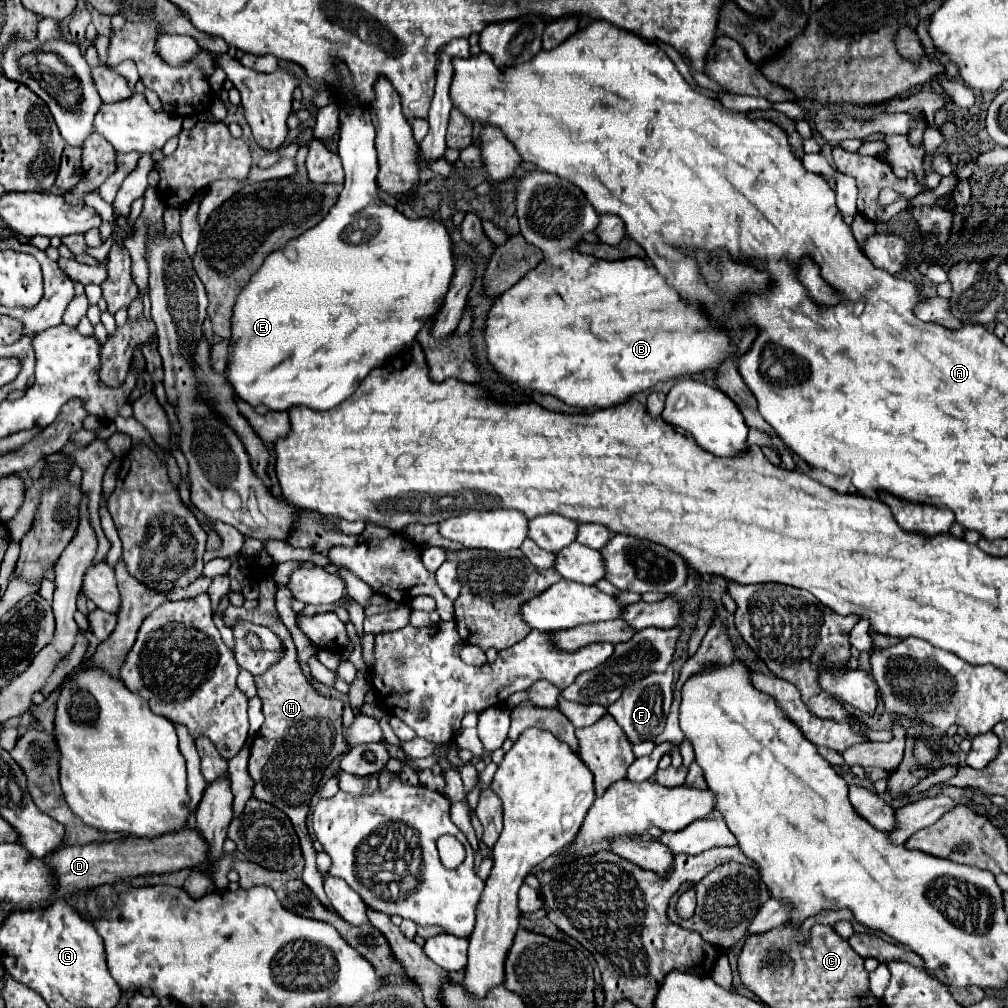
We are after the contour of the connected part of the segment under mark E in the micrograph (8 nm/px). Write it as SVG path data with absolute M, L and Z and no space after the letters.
M353 102L351 106L343 106L341 108L339 122L341 122L339 158L341 158L343 168L345 168L345 184L343 184L343 192L341 192L337 204L329 210L329 214L325 216L323 222L319 222L315 228L307 230L303 236L291 240L291 246L297 252L295 260L287 260L283 250L273 252L271 256L267 256L267 260L263 262L263 268L259 268L259 272L255 272L255 276L251 276L249 284L243 286L243 292L239 292L235 308L233 308L229 354L227 354L227 380L229 380L231 388L233 388L233 396L237 396L239 400L251 404L253 408L255 406L267 406L273 412L287 412L293 406L307 406L311 410L329 410L329 408L339 406L343 400L347 400L347 396L353 396L355 388L359 388L361 380L373 368L379 368L387 358L411 348L417 332L423 328L427 318L431 318L441 308L443 298L445 298L445 294L449 290L449 284L451 284L451 274L455 272L455 266L453 266L453 244L451 244L449 232L443 226L443 222L433 220L433 218L409 220L401 212L397 212L395 208L391 208L385 202L381 202L379 196L375 194L377 150L375 150L375 144L373 144L375 128L373 128L369 110L365 110L365 108L361 108L361 106L357 106Z

